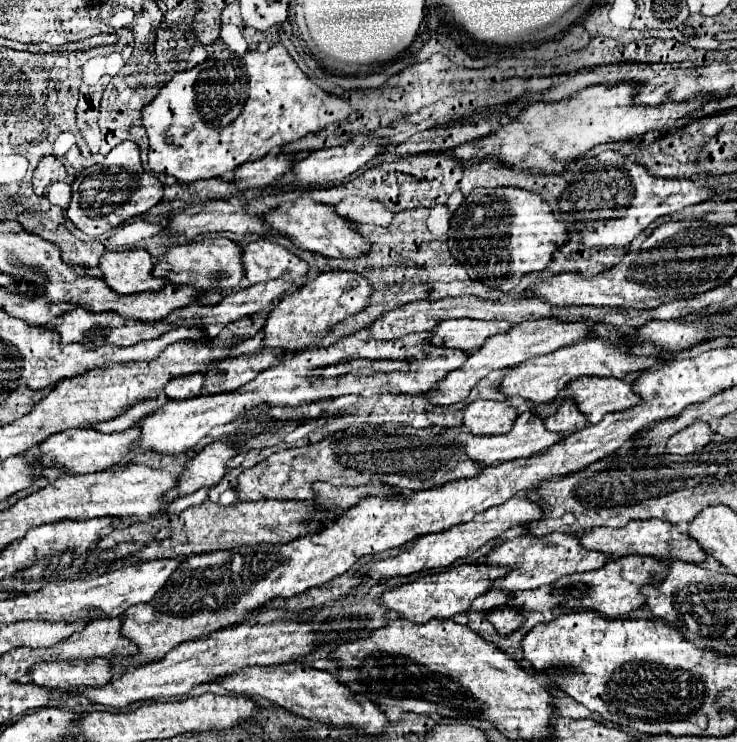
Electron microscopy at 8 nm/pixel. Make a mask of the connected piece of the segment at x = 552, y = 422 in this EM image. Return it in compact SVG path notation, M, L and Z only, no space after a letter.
M564 399L560 409L544 421L548 431L562 433L562 435L570 435L570 433L580 431L584 427L584 423L586 423L586 419L582 415L578 415L578 409L570 399Z

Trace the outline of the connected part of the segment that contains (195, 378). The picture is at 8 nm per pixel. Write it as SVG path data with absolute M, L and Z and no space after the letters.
M194 373L194 375L184 375L178 377L174 381L170 381L164 389L164 393L170 399L186 399L192 395L200 395L202 393L202 385L204 385L204 375L202 373Z

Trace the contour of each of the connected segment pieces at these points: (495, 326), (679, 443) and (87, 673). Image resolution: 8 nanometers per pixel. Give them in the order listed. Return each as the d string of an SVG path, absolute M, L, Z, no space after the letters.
M446 319L442 321L432 337L432 345L446 345L462 351L480 349L486 339L498 335L500 331L508 331L512 323L508 321L480 321L480 319Z
M694 423L688 425L686 429L678 431L676 435L672 435L666 441L666 453L674 453L674 455L690 455L694 451L700 451L704 445L708 445L712 441L712 431L708 427L708 423Z
M88 659L80 663L36 663L30 671L30 681L48 687L74 691L78 687L104 687L110 683L112 663L110 659Z

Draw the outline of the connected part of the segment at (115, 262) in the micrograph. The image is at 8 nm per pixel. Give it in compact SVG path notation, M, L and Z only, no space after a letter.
M130 249L130 251L118 251L118 253L106 251L100 259L100 269L102 269L104 281L108 283L108 287L112 287L120 295L162 289L162 279L152 275L152 267L154 267L152 255L148 251L142 251L142 249Z

